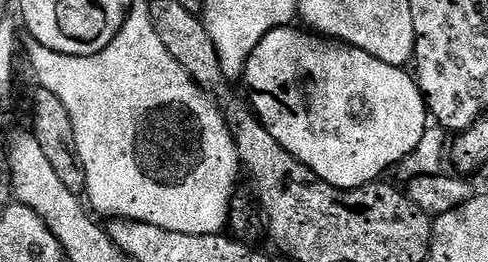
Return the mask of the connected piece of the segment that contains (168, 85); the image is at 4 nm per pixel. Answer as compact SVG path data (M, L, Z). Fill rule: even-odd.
M128 17L124 21L120 33L116 33L114 40L95 55L65 55L64 53L56 53L33 41L27 42L27 44L26 53L30 57L30 67L34 70L35 77L38 78L37 86L48 89L48 93L57 97L72 117L72 133L76 137L76 149L80 153L80 161L84 165L84 173L86 174L84 195L89 206L99 216L106 215L105 217L131 219L132 221L142 221L148 225L160 225L160 229L172 229L172 233L217 235L227 230L230 205L236 195L234 186L238 183L238 171L240 175L238 154L230 127L227 125L225 117L222 116L222 108L198 86L198 82L176 61L176 57L172 57L172 53L168 53L168 49L164 49L160 37L156 37L156 29L149 21L142 21L142 24L138 24L134 23L133 18Z

